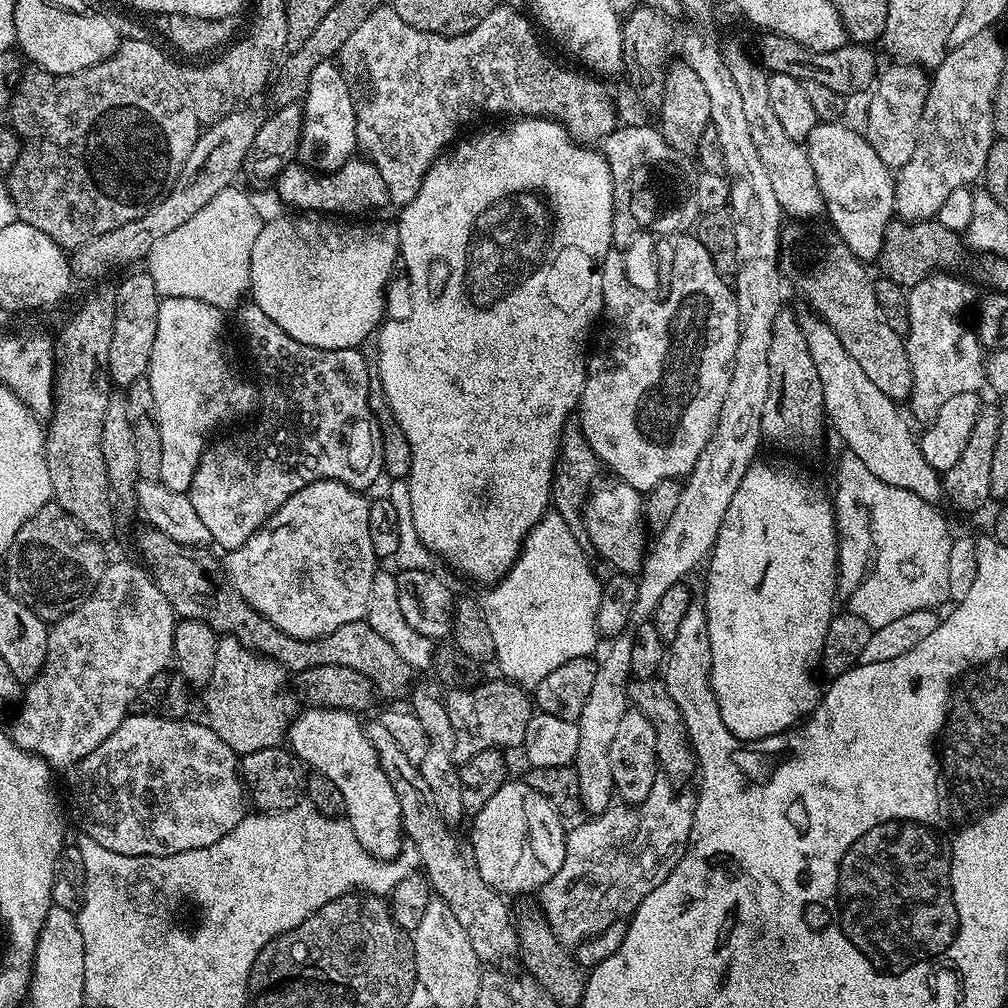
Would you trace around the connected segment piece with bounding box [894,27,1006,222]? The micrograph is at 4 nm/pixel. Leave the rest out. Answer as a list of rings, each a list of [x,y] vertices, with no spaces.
[[[995,27],[987,28],[982,30],[982,34],[962,42],[962,46],[948,48],[944,60],[931,73],[914,154],[910,154],[910,162],[906,162],[906,166],[898,169],[894,176],[895,215],[899,219],[909,222],[933,219],[942,208],[942,202],[946,202],[946,197],[953,190],[975,185],[975,180],[977,183],[983,177],[986,158],[996,136],[994,98],[1002,78],[1002,66],[1006,63],[1004,44],[996,31]]]

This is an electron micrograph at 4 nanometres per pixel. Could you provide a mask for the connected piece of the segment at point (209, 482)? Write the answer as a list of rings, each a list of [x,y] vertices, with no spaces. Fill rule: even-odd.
[[[255,306],[241,307],[238,315],[244,319],[248,350],[260,371],[258,392],[262,401],[255,409],[257,416],[252,423],[245,423],[245,428],[234,436],[205,447],[187,490],[195,513],[206,530],[210,530],[211,543],[224,548],[225,553],[242,546],[246,538],[267,525],[269,518],[291,496],[315,480],[337,480],[357,490],[368,490],[376,479],[381,479],[384,470],[380,427],[372,417],[368,401],[368,360],[363,351],[360,348],[306,346],[290,338],[282,326],[266,318],[266,314]]]

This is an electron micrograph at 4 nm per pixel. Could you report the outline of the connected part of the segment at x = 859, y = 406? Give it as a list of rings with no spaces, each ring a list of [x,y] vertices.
[[[814,318],[810,323],[804,325],[803,334],[806,337],[806,344],[810,349],[810,358],[814,361],[815,370],[818,371],[819,382],[822,383],[823,404],[825,417],[829,425],[833,426],[841,440],[845,443],[847,451],[857,455],[865,463],[868,471],[876,478],[880,478],[887,485],[898,489],[908,489],[918,498],[922,498],[930,504],[939,505],[943,499],[943,479],[936,471],[936,468],[926,462],[925,455],[920,450],[919,441],[915,433],[910,428],[911,423],[900,414],[899,405],[882,390],[871,382],[862,366],[850,357],[842,342],[838,341],[838,336],[834,330],[824,321]]]

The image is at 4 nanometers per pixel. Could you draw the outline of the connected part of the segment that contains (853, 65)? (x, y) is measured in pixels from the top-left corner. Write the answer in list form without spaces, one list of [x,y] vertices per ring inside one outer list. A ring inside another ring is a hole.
[[[764,34],[761,37],[758,60],[768,69],[769,73],[790,74],[790,78],[801,82],[818,80],[822,77],[824,84],[830,86],[830,90],[845,94],[851,94],[855,88],[871,89],[877,79],[876,56],[872,53],[873,49],[871,47],[863,44],[849,42],[843,48],[820,55],[811,52],[808,48],[803,48],[801,44],[793,40],[782,38],[781,36]]]

